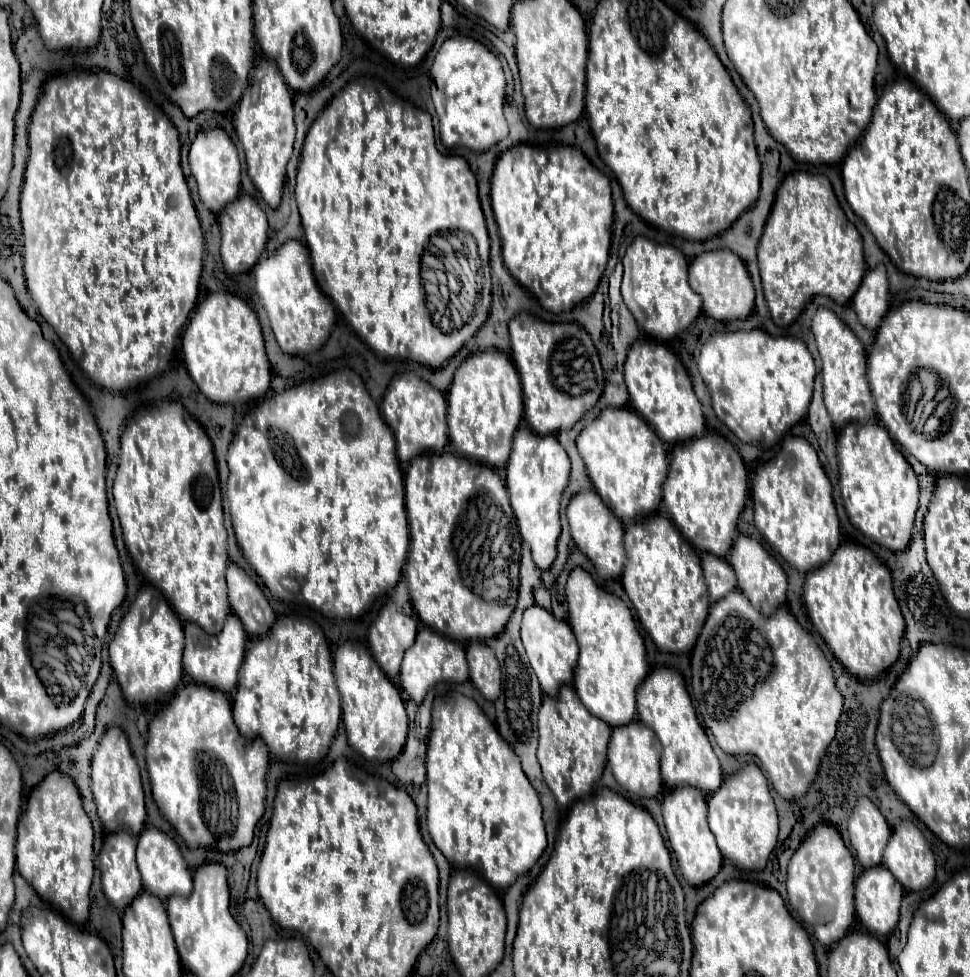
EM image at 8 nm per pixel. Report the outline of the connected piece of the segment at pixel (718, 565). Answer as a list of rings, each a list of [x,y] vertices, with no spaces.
[[[703,552],[701,554],[701,566],[703,566],[703,572],[705,572],[705,582],[707,582],[707,588],[709,588],[711,602],[721,600],[723,596],[727,596],[727,592],[737,588],[735,572],[733,572],[731,564],[727,564],[725,558],[707,556],[707,552]]]

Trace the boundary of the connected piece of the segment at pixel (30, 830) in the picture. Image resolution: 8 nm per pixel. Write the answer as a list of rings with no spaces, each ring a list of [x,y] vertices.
[[[47,774],[27,798],[17,824],[17,870],[35,892],[59,908],[71,922],[85,924],[89,916],[89,888],[93,880],[93,828],[81,806],[75,782],[61,774]]]

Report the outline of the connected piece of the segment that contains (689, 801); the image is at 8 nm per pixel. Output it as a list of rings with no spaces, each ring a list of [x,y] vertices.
[[[691,786],[675,788],[675,792],[665,792],[663,820],[669,834],[669,844],[679,860],[683,878],[693,886],[701,886],[709,882],[719,872],[723,864],[723,856],[719,856],[715,836],[711,836],[709,826],[707,826],[707,794]]]

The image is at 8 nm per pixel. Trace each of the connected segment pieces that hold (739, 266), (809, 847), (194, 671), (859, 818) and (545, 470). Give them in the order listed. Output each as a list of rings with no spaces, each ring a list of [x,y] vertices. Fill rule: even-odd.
[[[719,248],[699,254],[689,266],[689,284],[703,298],[703,310],[715,320],[735,320],[751,314],[755,290],[743,260],[729,248]]]
[[[817,824],[803,844],[797,848],[787,870],[787,892],[791,908],[801,916],[805,924],[811,924],[815,938],[823,946],[831,946],[841,940],[853,922],[853,880],[855,858],[845,846],[841,834],[831,824]]]
[[[231,614],[223,626],[223,630],[215,638],[205,638],[205,632],[197,626],[187,622],[185,624],[185,654],[183,654],[183,668],[185,672],[199,684],[217,688],[221,692],[231,692],[237,684],[237,674],[243,664],[245,656],[245,642],[247,632],[241,624],[241,620]]]
[[[859,798],[849,818],[849,840],[863,868],[879,866],[891,828],[869,798]]]
[[[519,428],[513,436],[511,456],[507,460],[505,484],[509,490],[511,506],[517,518],[517,526],[523,542],[531,548],[533,560],[541,570],[547,570],[557,556],[557,538],[561,534],[559,524],[559,500],[567,486],[571,462],[567,452],[555,436],[535,436],[529,428]]]

